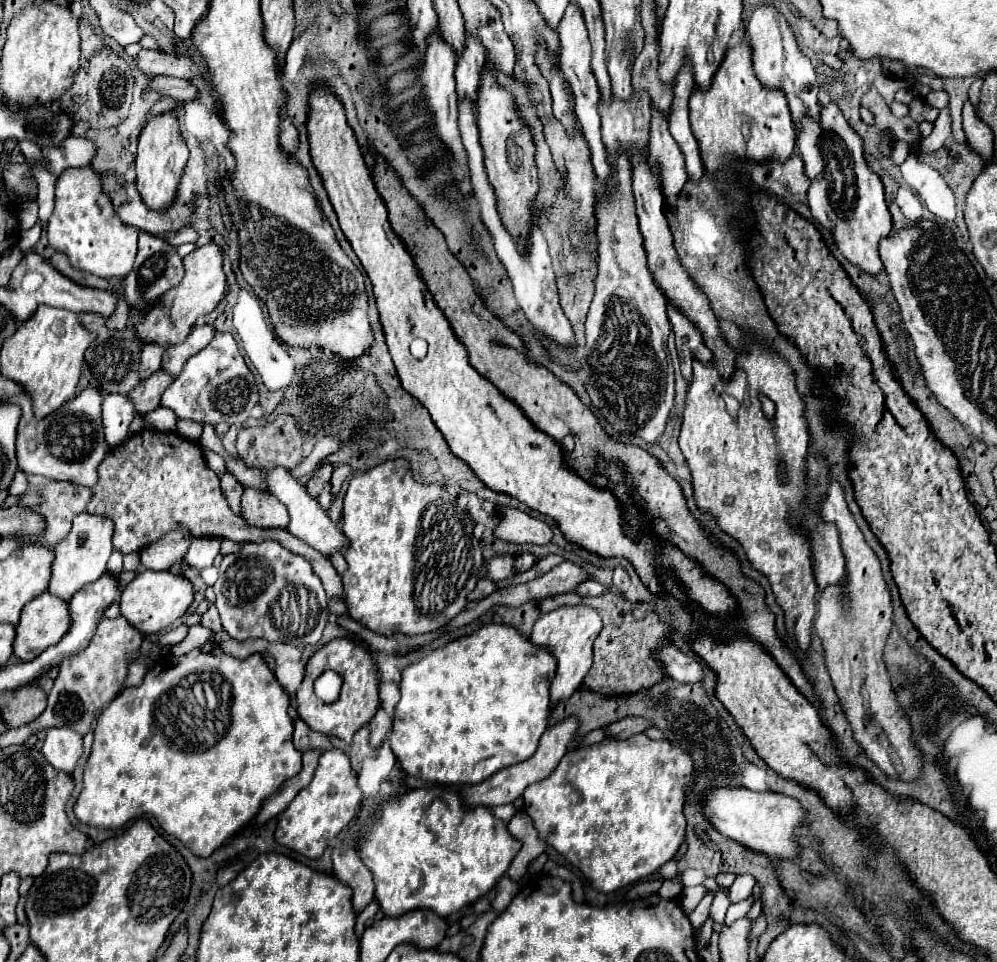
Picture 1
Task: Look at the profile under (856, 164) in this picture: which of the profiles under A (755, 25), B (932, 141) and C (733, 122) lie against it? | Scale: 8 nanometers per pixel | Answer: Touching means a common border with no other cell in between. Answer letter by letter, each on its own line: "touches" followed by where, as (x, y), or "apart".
A: touches (811, 116)
B: apart
C: touches (795, 137)

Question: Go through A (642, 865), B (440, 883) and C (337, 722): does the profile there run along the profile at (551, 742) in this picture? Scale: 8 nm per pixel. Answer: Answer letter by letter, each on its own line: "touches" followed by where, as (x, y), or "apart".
A: touches (547, 775)
B: touches (472, 805)
C: apart

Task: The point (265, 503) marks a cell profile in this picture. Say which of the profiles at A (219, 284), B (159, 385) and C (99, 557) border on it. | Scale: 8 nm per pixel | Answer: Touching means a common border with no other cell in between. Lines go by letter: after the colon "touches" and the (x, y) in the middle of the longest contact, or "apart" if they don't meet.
A: apart
B: apart
C: apart

